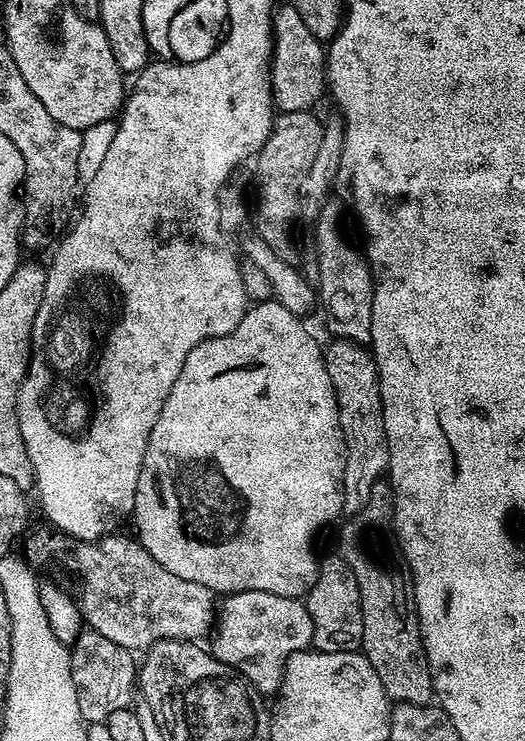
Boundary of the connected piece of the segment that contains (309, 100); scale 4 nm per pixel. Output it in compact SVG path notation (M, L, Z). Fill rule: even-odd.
M292 2L274 12L274 43L272 46L272 98L280 112L315 109L320 95L326 92L326 48L306 28L299 10Z

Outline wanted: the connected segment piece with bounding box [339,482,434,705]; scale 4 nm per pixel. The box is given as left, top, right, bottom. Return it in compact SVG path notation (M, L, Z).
M377 483L361 512L351 517L352 525L345 530L345 540L339 551L344 561L354 570L358 578L358 590L362 602L362 638L360 643L366 659L375 666L384 681L384 689L393 701L401 704L427 704L434 700L432 673L428 670L428 659L424 653L424 639L420 636L420 619L416 613L416 599L412 593L412 581L403 571L383 572L376 548L359 540L363 528L376 528L394 512L394 500L389 495L387 483Z

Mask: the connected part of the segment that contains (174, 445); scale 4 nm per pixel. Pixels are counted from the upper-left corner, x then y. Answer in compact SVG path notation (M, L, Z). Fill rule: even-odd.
M268 298L265 304L253 303L247 309L242 318L242 322L238 322L238 326L228 336L216 336L212 340L203 340L198 346L194 346L194 350L190 350L190 354L186 358L186 362L182 366L182 370L178 374L178 378L174 382L174 386L170 390L170 394L166 398L166 402L162 406L162 410L158 414L158 422L154 426L154 430L148 439L148 449L146 450L146 458L142 470L138 474L138 490L136 491L136 501L134 502L134 521L136 520L135 535L147 552L158 562L162 562L162 566L166 566L166 570L170 570L170 574L178 574L178 578L186 578L186 582L198 582L202 586L206 586L213 594L231 594L233 592L245 592L246 590L262 590L270 594L278 594L279 596L303 597L314 586L316 575L320 569L320 560L316 556L316 535L335 518L341 515L344 506L344 435L340 429L340 411L336 405L336 395L334 394L334 386L330 382L330 374L326 370L326 362L324 361L324 348L314 337L308 333L308 328L301 317L286 310L285 306L273 298Z

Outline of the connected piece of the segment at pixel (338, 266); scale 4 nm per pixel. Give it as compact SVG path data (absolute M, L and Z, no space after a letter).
M336 198L328 199L314 223L314 229L316 229L314 259L319 270L318 296L321 301L324 299L324 304L328 307L329 314L332 315L328 328L333 332L333 337L352 340L364 346L372 339L371 311L374 276L367 267L364 269L356 264L348 264L355 258L356 252L344 241L344 236L340 233L339 226L336 225L340 220L340 215L344 212L343 206L336 200Z

